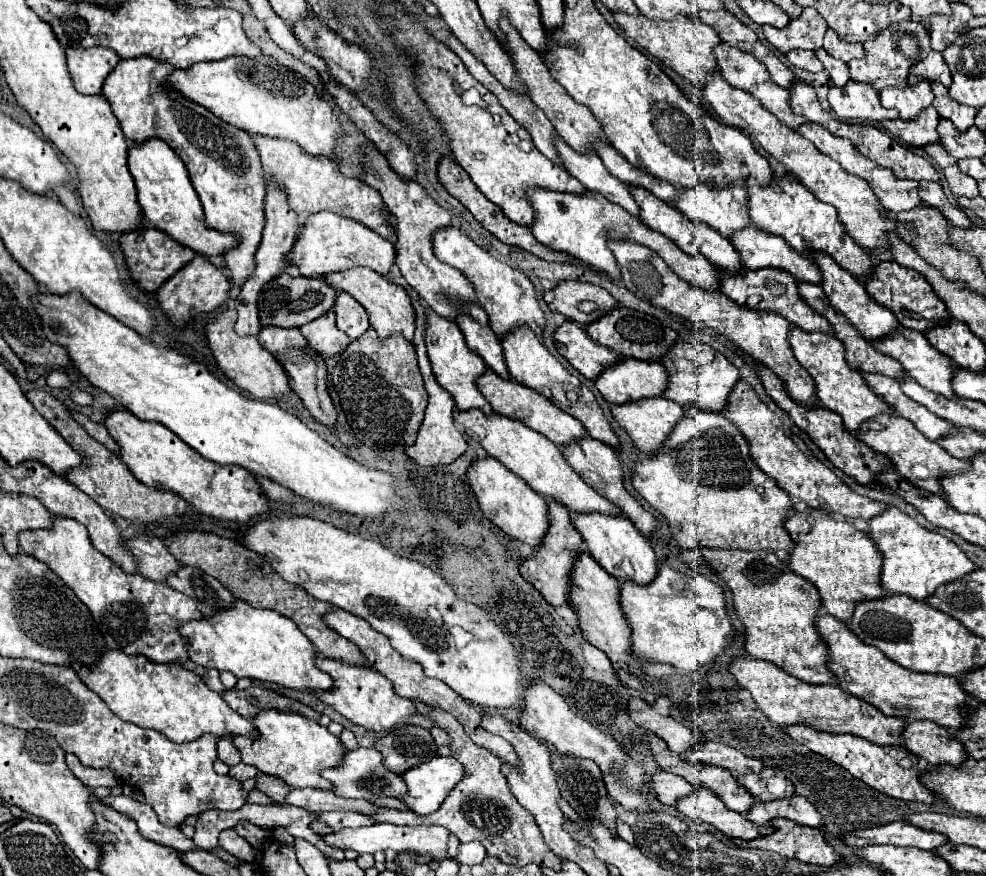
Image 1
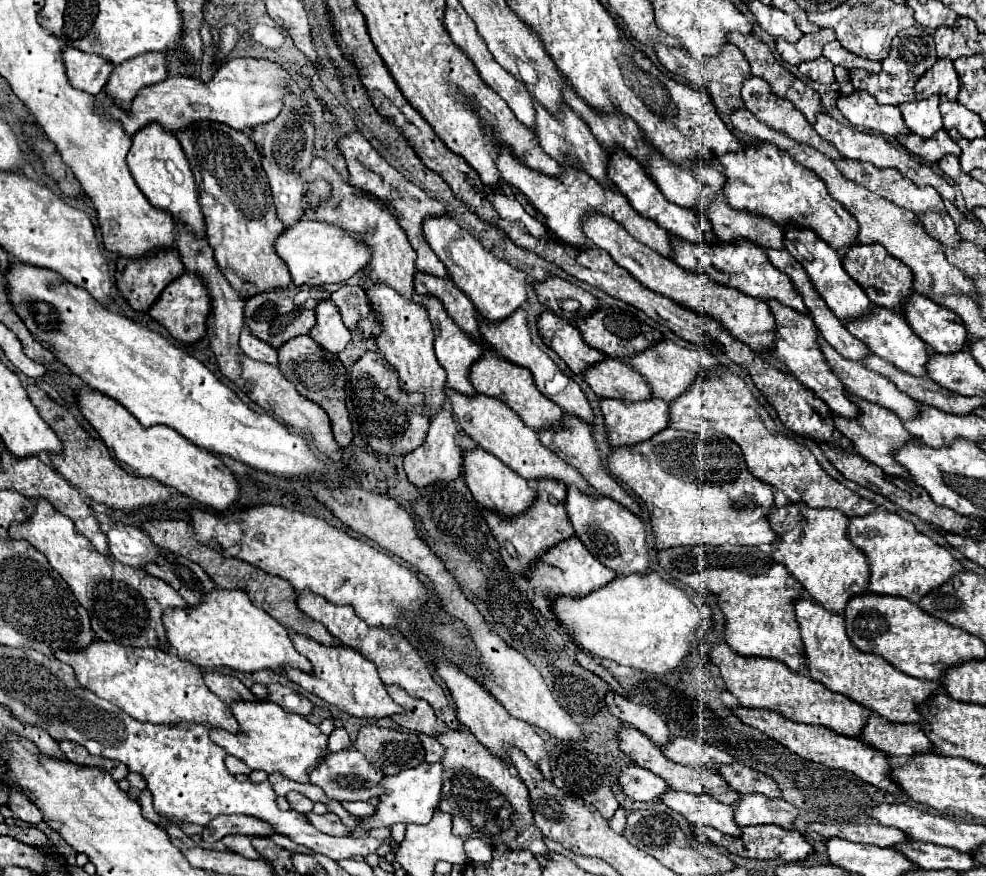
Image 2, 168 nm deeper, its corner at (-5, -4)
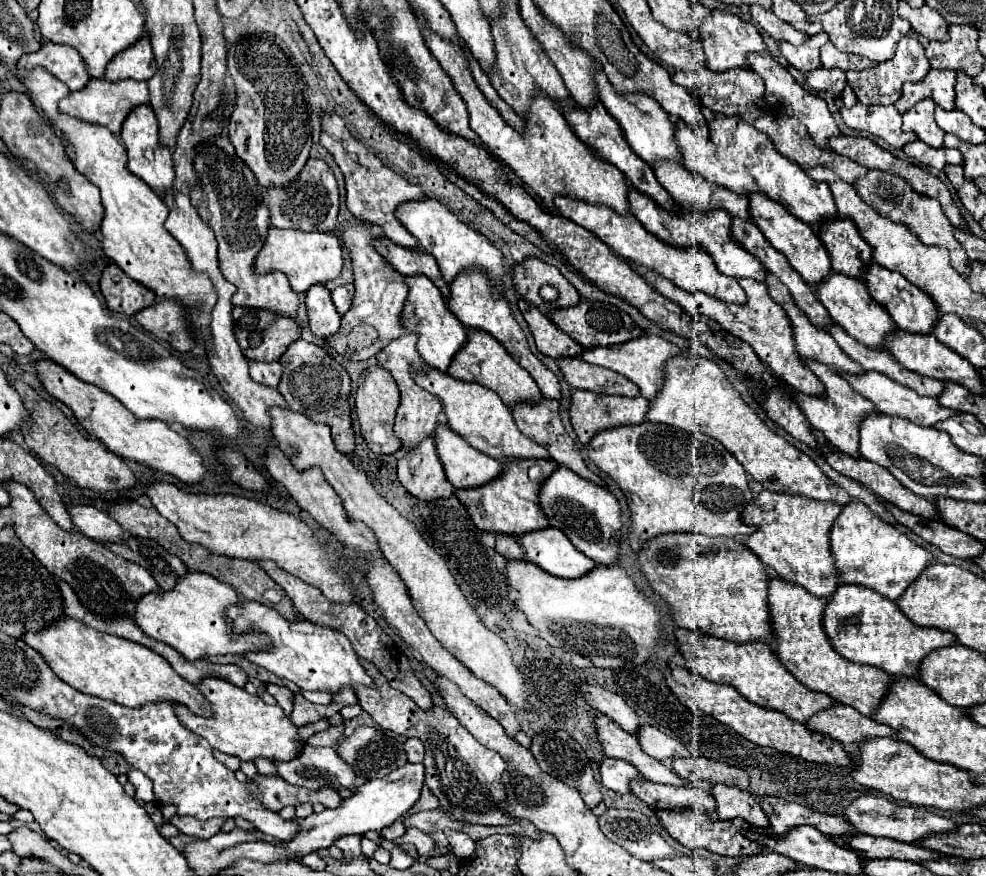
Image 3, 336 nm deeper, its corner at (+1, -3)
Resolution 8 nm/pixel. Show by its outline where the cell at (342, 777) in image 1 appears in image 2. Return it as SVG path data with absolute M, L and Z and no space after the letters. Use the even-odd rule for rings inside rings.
M354 748L326 754L324 760L310 772L310 784L320 786L328 798L338 802L370 800L372 796L380 796L382 794L380 780L382 780L382 772L378 772L378 768L368 764L368 760L364 760L364 756L360 756L360 752Z

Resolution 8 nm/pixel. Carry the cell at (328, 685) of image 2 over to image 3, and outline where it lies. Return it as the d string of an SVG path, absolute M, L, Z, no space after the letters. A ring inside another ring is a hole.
M242 601L240 607L230 607L228 617L234 621L234 631L244 633L244 631L256 629L270 635L272 645L274 645L272 651L254 651L254 653L246 653L244 657L268 669L270 673L292 681L300 689L326 691L326 693L336 695L336 691L344 687L350 687L350 689L356 689L358 685L374 687L374 681L368 677L368 673L360 665L352 643L340 631L318 627L306 619L286 621L274 609L254 603L254 601Z

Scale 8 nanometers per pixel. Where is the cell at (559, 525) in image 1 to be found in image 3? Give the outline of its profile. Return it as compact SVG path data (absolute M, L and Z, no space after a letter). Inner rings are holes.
M512 459L504 465L504 473L494 479L492 483L478 487L478 489L464 489L458 491L456 497L460 503L466 507L470 513L470 519L474 525L484 531L484 533L494 533L494 535L526 535L532 531L542 531L548 529L548 517L544 517L544 511L540 507L540 485L530 483L528 479L528 469L530 465L540 465L544 479L548 479L554 469L558 467L556 461L544 461L544 459Z

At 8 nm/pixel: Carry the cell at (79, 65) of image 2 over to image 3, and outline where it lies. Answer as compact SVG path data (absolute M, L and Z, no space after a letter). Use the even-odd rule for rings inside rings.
M46 41L40 47L40 51L22 55L18 65L26 67L26 69L40 65L40 67L48 69L56 79L66 83L70 87L70 91L80 91L92 79L88 75L84 59L80 57L80 53L76 49L72 49L68 45L58 45L58 43L54 45L50 41Z

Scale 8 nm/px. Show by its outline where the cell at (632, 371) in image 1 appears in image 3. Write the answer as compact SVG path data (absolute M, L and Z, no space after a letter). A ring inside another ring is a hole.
M580 357L558 359L558 365L560 365L566 381L574 389L588 389L592 393L624 395L624 397L638 397L640 395L638 387L624 375L610 371L606 367L590 365L586 361L582 361Z

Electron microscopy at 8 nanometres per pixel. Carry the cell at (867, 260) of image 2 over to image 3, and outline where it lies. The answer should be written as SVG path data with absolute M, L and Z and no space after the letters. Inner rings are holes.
M834 219L832 223L824 223L824 225L830 225L830 227L820 227L818 235L820 235L822 243L826 245L830 257L832 257L832 269L836 273L848 275L852 279L864 279L866 263L872 261L872 247L860 237L856 225L848 219Z

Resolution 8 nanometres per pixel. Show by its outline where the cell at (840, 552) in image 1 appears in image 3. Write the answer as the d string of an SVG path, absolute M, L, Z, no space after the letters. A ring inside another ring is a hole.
M762 491L742 513L744 523L758 527L758 531L746 539L746 545L784 581L800 585L816 597L832 599L840 581L836 561L830 551L830 527L840 511L842 507L838 503L822 503L800 495Z

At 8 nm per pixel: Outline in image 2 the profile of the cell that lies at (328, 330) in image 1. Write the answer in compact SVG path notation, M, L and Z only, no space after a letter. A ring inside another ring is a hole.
M326 298L316 304L316 326L310 330L310 336L328 352L338 354L346 348L352 338L352 332L342 324L336 304Z

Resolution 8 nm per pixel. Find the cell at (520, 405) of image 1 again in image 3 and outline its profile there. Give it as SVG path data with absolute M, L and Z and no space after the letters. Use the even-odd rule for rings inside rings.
M468 331L468 341L454 355L448 373L460 381L470 381L470 383L476 381L476 383L496 391L500 395L500 399L506 403L506 407L510 407L510 409L520 403L540 403L542 401L542 393L540 393L538 385L534 383L534 379L528 375L528 371L524 371L524 367L520 367L506 353L506 349L484 331Z

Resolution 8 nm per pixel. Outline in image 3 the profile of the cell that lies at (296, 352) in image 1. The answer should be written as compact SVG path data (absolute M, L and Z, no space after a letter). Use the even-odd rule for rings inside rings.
M296 339L288 345L284 355L280 357L282 363L282 379L278 383L278 391L286 399L288 407L294 411L306 413L316 423L326 423L332 429L332 439L338 451L352 453L354 451L354 429L350 419L350 377L342 365L334 361L330 353L326 353L320 345Z

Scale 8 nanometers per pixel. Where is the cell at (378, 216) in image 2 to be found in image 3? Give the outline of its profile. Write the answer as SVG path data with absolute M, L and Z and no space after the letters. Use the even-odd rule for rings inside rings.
M346 221L340 227L336 227L342 243L346 245L350 259L352 259L352 271L354 271L354 301L350 311L342 317L342 327L336 335L328 337L328 345L332 345L340 355L362 361L378 351L382 351L392 339L398 339L404 333L402 327L402 309L408 295L408 285L404 277L394 271L392 265L386 263L386 259L374 249L374 241L386 237L382 227L368 225L364 221Z

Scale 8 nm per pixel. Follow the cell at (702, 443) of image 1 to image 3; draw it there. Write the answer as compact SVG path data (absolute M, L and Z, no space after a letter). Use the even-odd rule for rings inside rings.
M644 421L640 427L616 427L594 435L588 445L588 457L628 495L632 515L630 545L634 549L640 549L648 539L664 533L702 533L708 537L730 537L744 541L746 535L756 531L756 527L746 525L740 519L744 507L754 499L744 467L740 467L722 443L704 433L686 433L670 425Z

